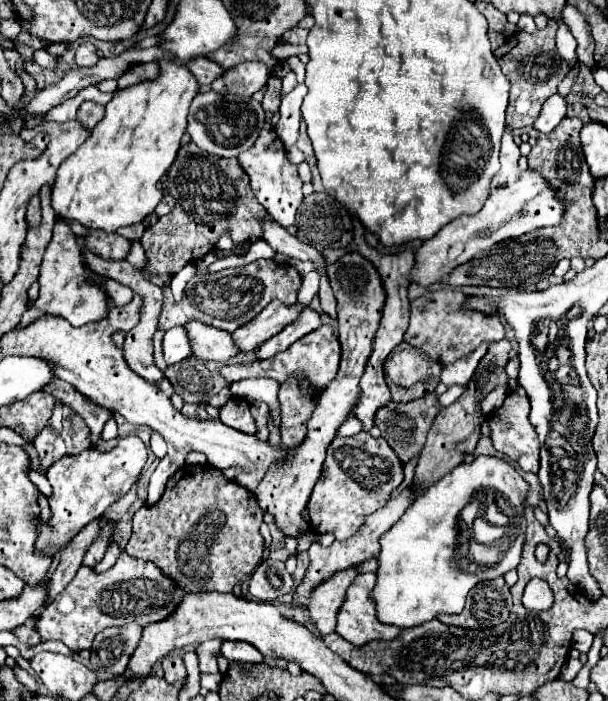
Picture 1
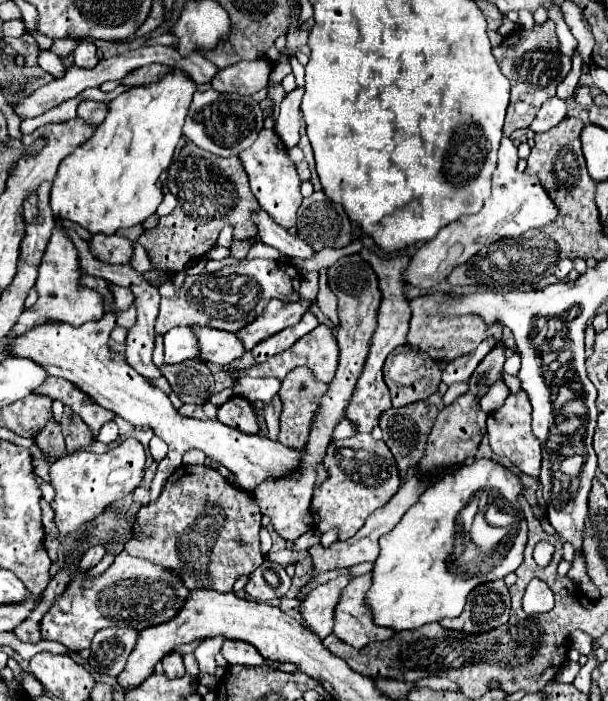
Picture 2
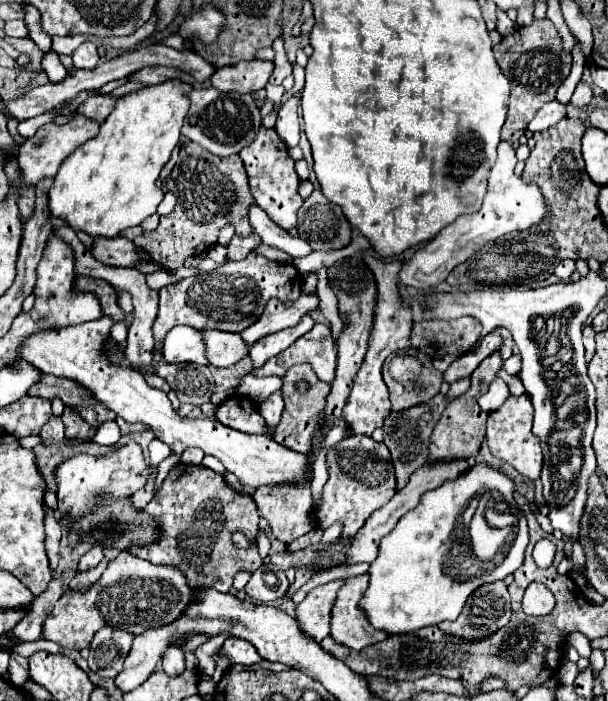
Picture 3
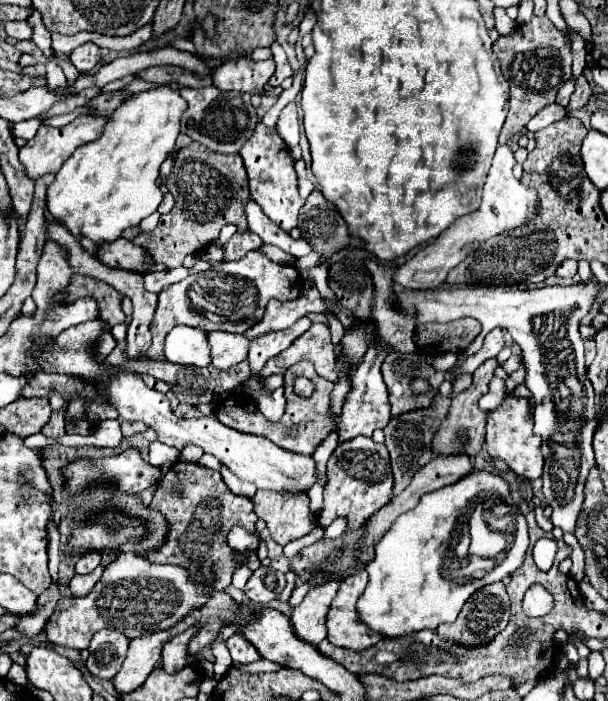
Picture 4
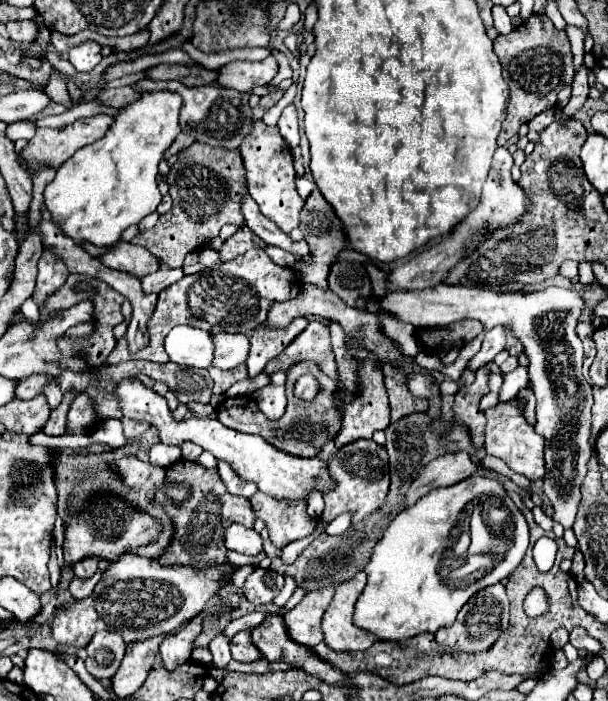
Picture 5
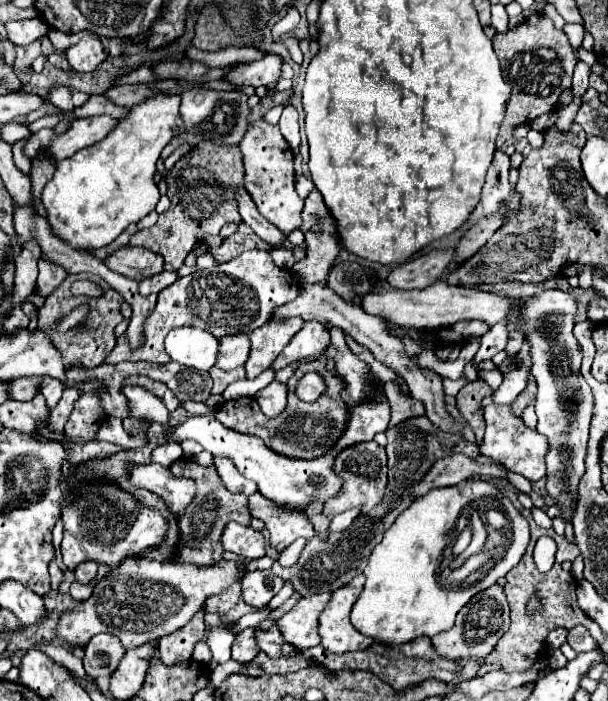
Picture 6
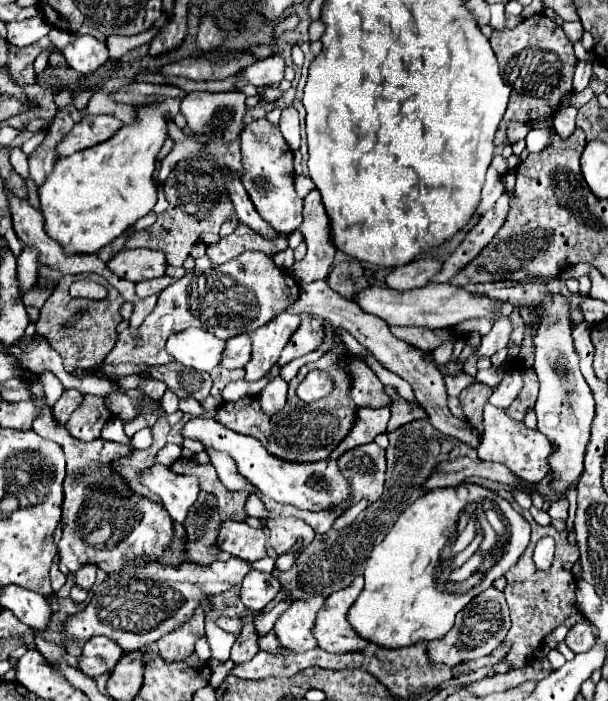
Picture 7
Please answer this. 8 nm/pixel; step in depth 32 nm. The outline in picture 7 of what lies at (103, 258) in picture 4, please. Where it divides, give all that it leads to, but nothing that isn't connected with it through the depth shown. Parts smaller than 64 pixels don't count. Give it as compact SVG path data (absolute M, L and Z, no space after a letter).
M148 248L120 250L112 256L108 268L112 268L112 272L122 278L128 278L132 282L142 282L162 276L166 272L166 258L164 254L152 252Z

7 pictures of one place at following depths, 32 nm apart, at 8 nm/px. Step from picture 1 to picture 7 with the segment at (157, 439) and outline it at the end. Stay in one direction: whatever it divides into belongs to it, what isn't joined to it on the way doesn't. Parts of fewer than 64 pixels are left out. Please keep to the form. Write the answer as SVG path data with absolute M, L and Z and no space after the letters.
M166 444L162 450L158 450L156 462L164 464L164 466L170 466L180 456L182 456L182 446L178 446L178 444Z

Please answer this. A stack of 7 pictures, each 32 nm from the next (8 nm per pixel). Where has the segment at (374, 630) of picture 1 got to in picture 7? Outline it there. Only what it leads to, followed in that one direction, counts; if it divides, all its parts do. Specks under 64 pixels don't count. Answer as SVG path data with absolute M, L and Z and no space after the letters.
M356 576L348 588L328 596L324 608L318 612L314 626L314 636L322 650L332 654L346 654L364 650L364 646L370 644L364 642L364 638L360 638L360 634L356 634L346 622L346 612L356 602L356 592L362 592L362 586L364 578Z

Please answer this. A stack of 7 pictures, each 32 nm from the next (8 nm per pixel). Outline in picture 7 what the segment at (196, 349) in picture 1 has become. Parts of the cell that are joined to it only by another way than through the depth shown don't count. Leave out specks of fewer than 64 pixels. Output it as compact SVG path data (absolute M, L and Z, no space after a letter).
M238 334L238 336L228 338L220 366L226 370L234 370L234 368L246 366L248 360L250 360L250 336Z

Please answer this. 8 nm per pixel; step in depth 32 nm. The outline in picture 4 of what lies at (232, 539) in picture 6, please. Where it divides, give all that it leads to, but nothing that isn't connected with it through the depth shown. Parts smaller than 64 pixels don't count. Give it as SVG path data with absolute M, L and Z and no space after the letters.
M236 526L228 534L228 544L238 552L254 552L258 548L258 536Z

